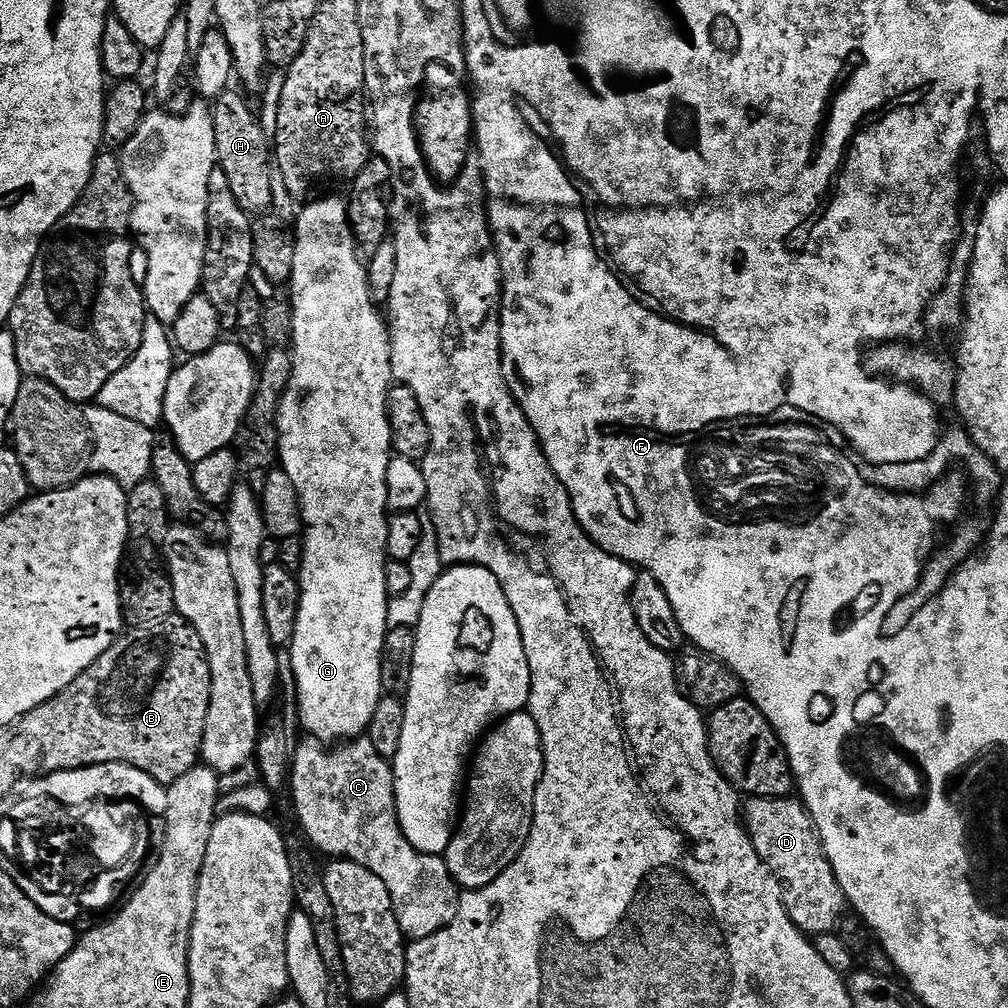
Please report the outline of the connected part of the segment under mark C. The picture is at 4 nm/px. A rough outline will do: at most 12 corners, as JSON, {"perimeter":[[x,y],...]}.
{"perimeter":[[367,738],[296,745],[299,831],[382,878],[409,941],[454,922],[443,856],[404,837]]}

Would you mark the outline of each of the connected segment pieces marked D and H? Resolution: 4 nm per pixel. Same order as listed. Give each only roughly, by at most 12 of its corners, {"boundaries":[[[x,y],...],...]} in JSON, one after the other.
{"boundaries":[[[753,796],[742,815],[800,931],[835,933],[844,908],[808,809]],[[245,93],[211,105],[216,163],[238,206],[271,209],[270,136]]]}

